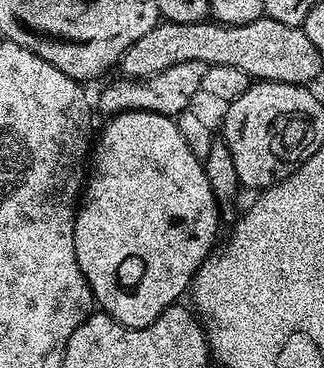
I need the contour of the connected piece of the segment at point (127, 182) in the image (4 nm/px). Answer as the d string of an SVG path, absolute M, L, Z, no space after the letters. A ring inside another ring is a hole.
M116 112L111 120L103 128L103 133L98 133L93 144L93 151L89 156L89 171L85 176L85 187L81 192L81 199L77 204L75 214L75 249L77 250L77 262L85 274L85 278L91 287L91 293L95 296L96 305L107 315L112 316L117 322L121 322L126 328L144 328L156 320L170 304L182 301L185 293L191 287L191 281L195 279L195 272L203 261L211 255L216 247L215 235L219 232L219 219L221 213L219 203L215 200L213 190L205 178L203 161L185 142L185 138L179 132L176 121L170 116L163 116L159 112Z

